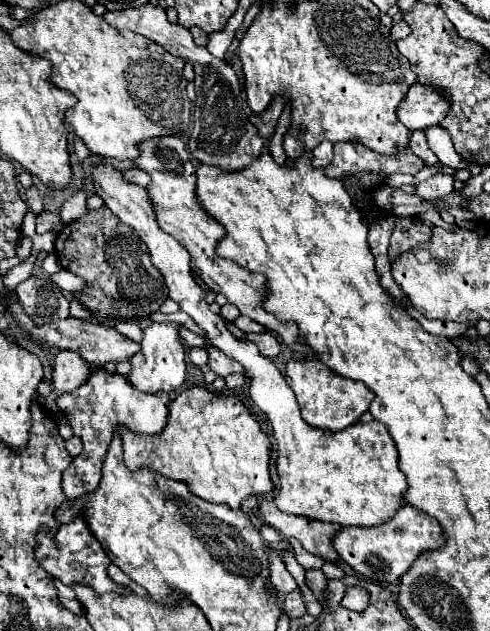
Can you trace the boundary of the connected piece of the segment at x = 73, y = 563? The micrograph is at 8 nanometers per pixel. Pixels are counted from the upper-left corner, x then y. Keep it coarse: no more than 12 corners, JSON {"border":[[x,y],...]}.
{"border":[[85,523],[37,533],[35,559],[53,577],[97,595],[129,589]]}

